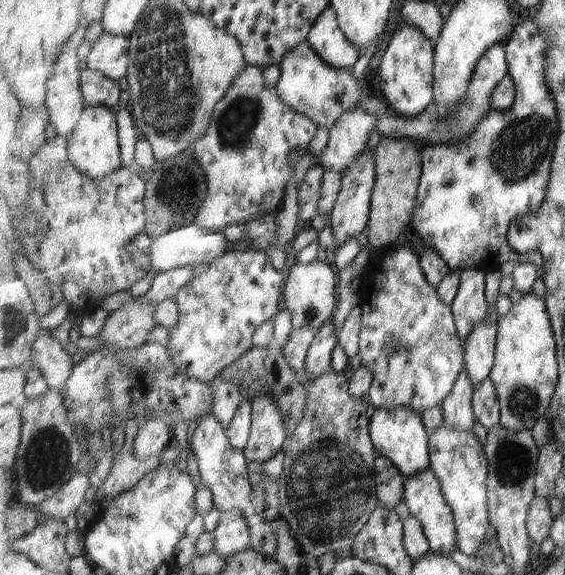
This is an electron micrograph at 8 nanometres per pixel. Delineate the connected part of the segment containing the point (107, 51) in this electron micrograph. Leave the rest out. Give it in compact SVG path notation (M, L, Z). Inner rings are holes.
M103 34L93 43L86 61L87 67L100 71L109 79L123 79L129 71L131 40L127 35Z

